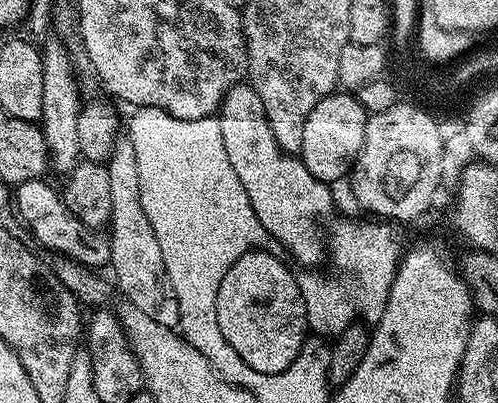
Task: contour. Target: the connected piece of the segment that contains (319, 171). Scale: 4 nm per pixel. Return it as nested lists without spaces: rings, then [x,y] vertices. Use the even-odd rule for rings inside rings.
[[[334,91],[324,97],[307,115],[307,127],[303,127],[303,147],[299,154],[302,163],[315,175],[315,179],[334,183],[340,177],[348,178],[358,155],[363,151],[363,139],[367,135],[370,114],[349,91]]]

